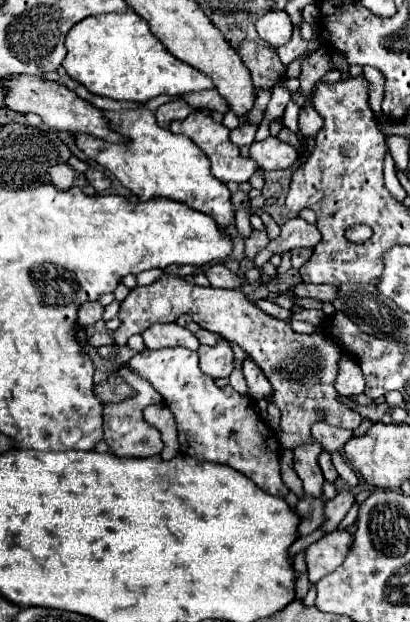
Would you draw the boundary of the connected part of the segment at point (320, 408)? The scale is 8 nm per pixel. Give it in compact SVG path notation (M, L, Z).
M163 276L149 286L137 286L121 302L119 308L120 327L113 332L115 346L125 346L127 338L133 334L143 334L143 330L153 324L175 322L181 314L191 314L191 318L205 330L223 336L229 342L241 346L249 358L263 370L273 386L273 404L281 412L281 446L295 450L301 444L311 444L311 426L315 422L325 422L329 426L355 430L361 424L361 414L341 404L339 392L335 390L335 378L339 372L341 348L323 332L297 334L291 324L277 320L263 310L259 310L247 296L235 290L203 288L189 284L177 276Z

